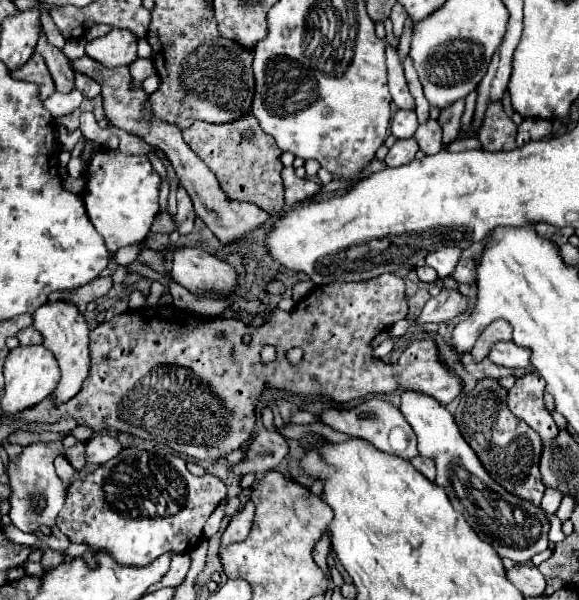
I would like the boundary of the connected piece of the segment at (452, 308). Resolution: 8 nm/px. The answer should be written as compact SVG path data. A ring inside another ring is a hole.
M443 288L439 296L431 298L425 308L421 310L417 324L425 324L425 322L449 322L451 318L455 318L457 314L463 314L467 308L467 300L465 296L459 294L459 290L455 288Z

